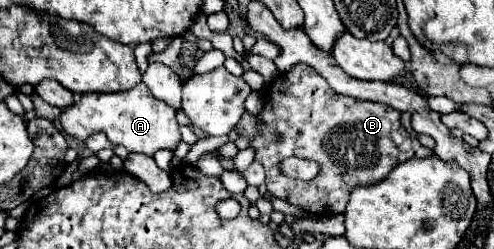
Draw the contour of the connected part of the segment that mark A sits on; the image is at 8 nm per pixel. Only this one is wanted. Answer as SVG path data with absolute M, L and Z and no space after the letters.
M139 83L131 91L97 95L97 93L81 93L79 99L65 107L59 115L61 127L75 139L85 141L89 135L103 131L113 145L123 145L127 151L153 155L157 149L175 151L181 135L179 125L175 121L175 109L165 101L153 97L145 83Z

